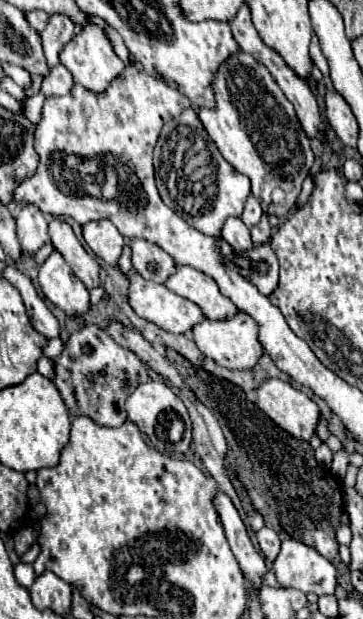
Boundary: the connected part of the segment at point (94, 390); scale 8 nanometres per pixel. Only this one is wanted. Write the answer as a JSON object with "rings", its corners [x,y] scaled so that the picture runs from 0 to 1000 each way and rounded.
{"rings":[[[231,525],[220,535],[204,535],[171,570],[149,580],[149,622],[193,667],[204,674],[248,674],[281,690],[331,690],[347,680],[342,651],[397,616],[408,616],[402,586],[391,586],[364,567],[331,561],[264,525]]]}

